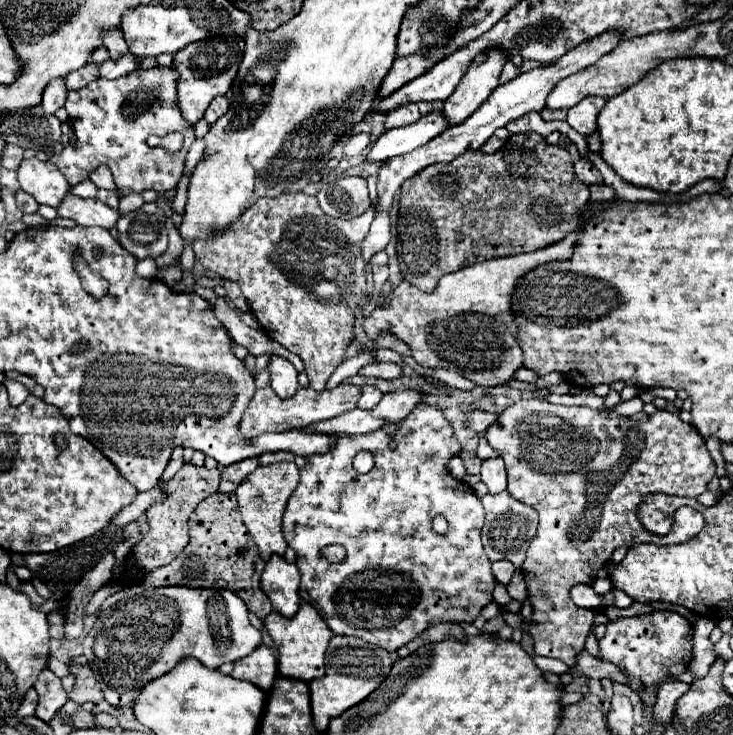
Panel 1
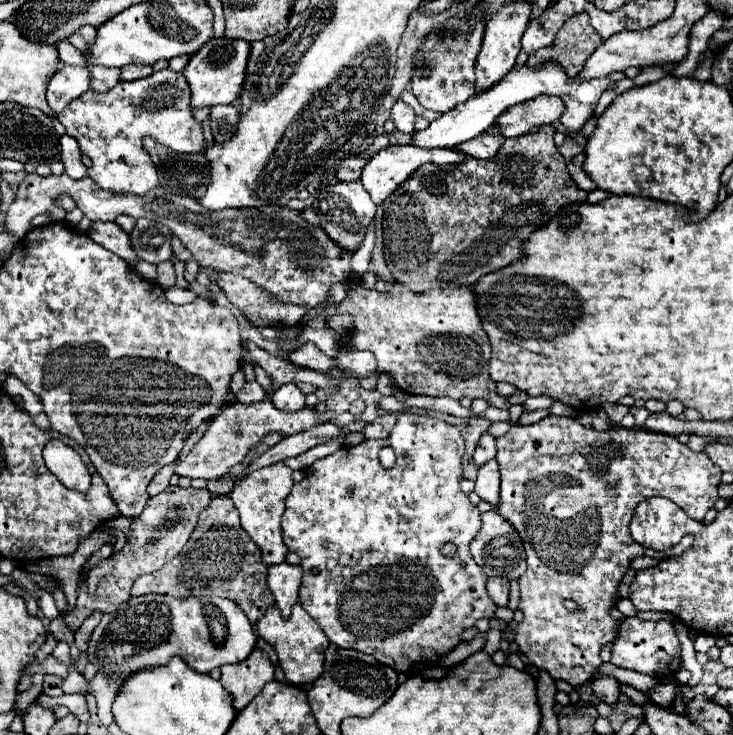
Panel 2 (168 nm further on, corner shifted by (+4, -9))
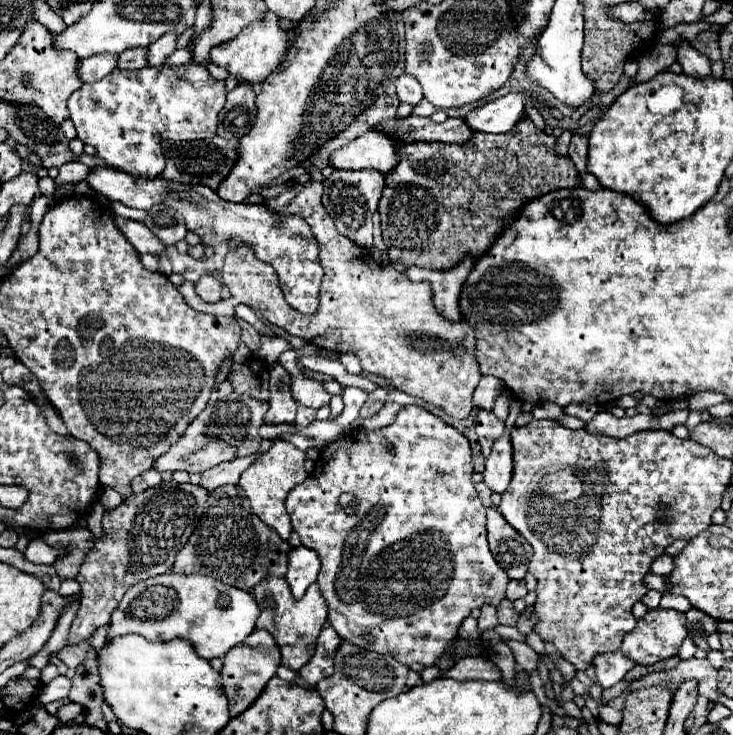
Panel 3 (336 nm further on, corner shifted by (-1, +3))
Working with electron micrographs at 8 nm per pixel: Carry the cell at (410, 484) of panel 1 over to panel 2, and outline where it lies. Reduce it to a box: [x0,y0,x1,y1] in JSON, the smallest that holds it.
[283,414,497,674]

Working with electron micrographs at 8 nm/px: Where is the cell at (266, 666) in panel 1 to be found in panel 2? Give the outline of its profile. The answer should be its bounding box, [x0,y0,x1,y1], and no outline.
[221,648,273,710]

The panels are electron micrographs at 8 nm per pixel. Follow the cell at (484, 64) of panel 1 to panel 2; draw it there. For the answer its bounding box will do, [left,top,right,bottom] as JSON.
[475,4,531,92]

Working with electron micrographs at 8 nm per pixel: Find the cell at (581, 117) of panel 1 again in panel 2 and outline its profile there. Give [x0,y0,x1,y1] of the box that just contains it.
[411,60,625,148]

